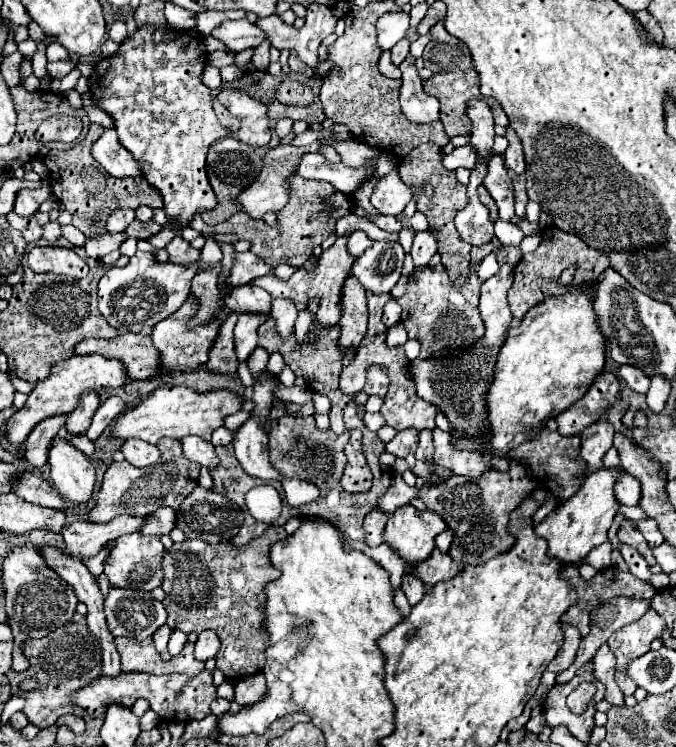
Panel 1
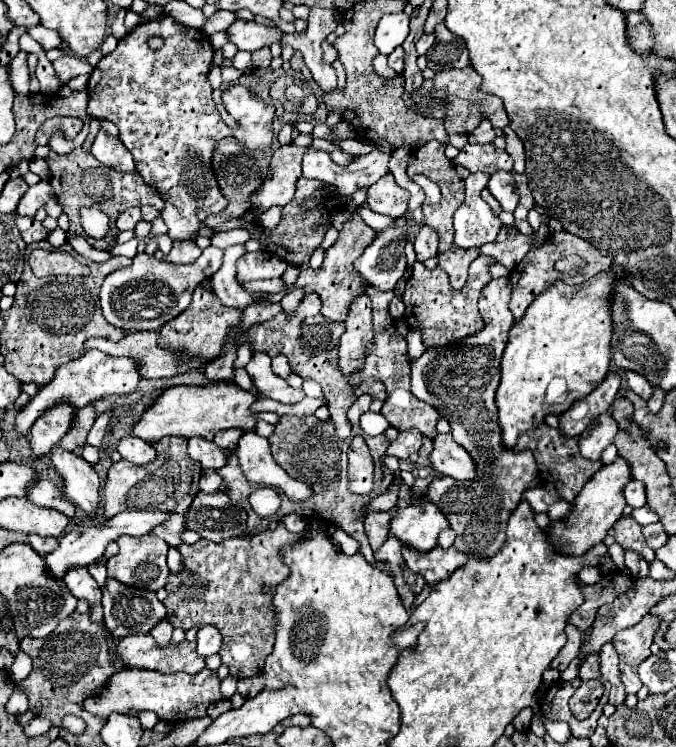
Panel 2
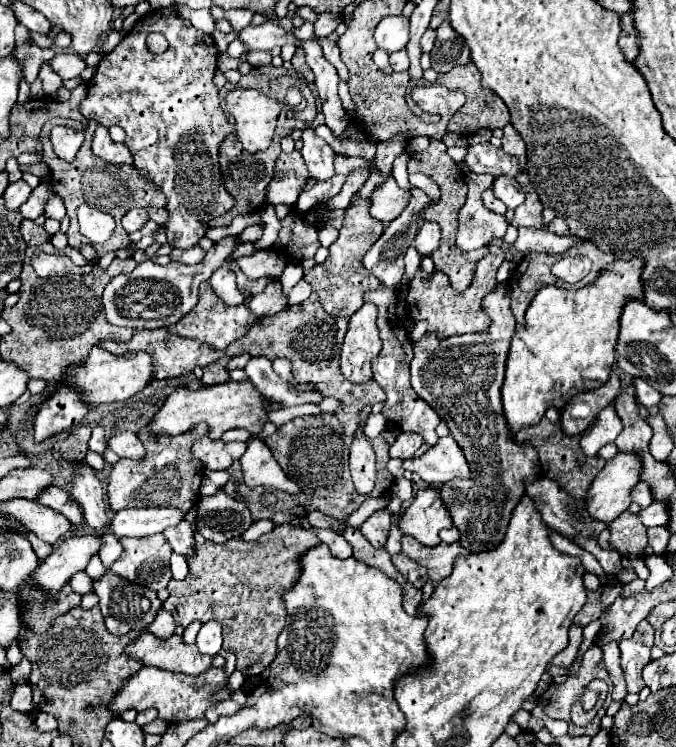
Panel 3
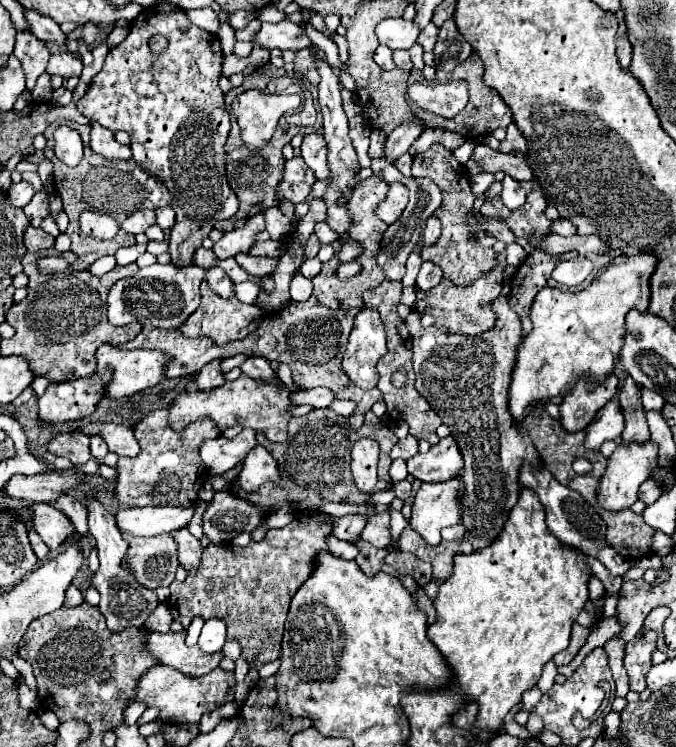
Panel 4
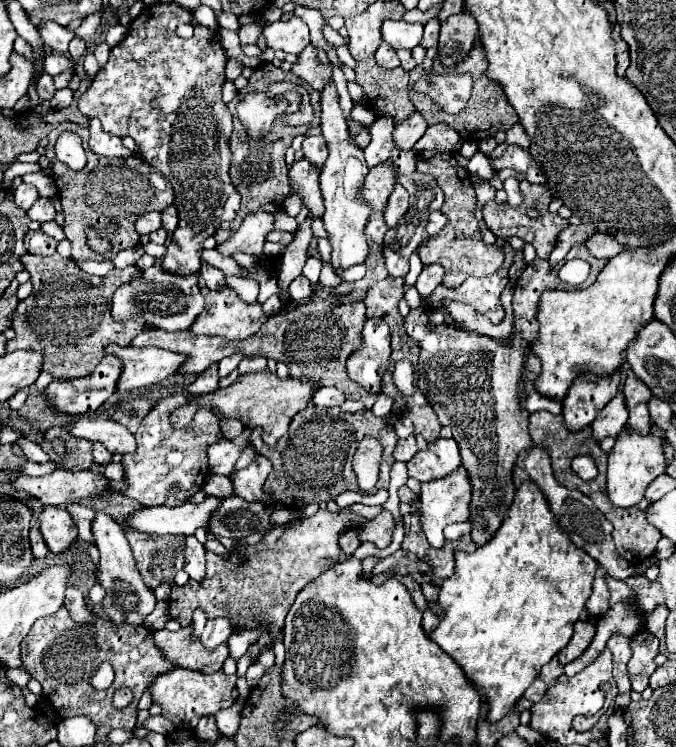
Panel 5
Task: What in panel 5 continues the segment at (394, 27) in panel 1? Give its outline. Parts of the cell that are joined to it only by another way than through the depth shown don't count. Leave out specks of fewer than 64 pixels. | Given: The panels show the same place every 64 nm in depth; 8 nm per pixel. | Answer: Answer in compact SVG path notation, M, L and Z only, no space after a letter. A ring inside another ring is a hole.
M386 20L380 28L382 40L390 44L394 50L406 48L412 50L420 44L422 38L422 24L408 24L404 20Z

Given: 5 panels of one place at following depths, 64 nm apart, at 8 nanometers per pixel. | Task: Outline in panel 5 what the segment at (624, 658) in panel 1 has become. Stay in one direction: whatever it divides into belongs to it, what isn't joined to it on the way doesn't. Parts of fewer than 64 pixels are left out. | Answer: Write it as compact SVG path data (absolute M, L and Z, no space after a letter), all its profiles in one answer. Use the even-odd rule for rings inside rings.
M640 630L632 638L632 658L628 660L628 674L632 682L632 690L644 692L648 688L648 678L656 670L654 656L658 654L658 638L648 634L648 630Z

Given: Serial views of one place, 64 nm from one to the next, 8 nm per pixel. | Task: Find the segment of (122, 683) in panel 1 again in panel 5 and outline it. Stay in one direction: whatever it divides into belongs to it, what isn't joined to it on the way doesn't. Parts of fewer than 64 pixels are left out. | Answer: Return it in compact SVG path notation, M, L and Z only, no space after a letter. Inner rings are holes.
M174 668L168 674L160 674L146 690L152 696L152 702L162 708L164 718L168 718L176 728L194 730L202 716L216 714L222 708L230 708L236 700L236 674L228 676L222 670L214 674L200 674L184 668Z

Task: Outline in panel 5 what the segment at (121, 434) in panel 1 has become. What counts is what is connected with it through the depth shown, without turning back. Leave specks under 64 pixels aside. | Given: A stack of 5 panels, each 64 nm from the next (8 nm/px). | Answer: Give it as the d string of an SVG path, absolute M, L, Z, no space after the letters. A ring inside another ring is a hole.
M266 370L262 374L240 376L232 386L220 388L212 394L204 394L204 396L190 394L188 404L176 408L174 414L170 416L170 421L173 428L188 426L192 422L192 418L196 416L196 410L206 408L210 412L220 412L222 418L236 418L248 428L260 426L264 430L262 440L268 446L276 446L276 442L288 432L288 424L290 424L292 416L308 406L308 398L312 396L314 390L316 390L316 386L312 386L306 380L296 380L296 378L282 380L276 374Z

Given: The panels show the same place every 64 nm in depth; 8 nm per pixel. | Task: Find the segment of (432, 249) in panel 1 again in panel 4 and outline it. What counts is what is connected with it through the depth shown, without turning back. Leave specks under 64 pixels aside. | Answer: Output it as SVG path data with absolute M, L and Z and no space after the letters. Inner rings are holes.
M432 216L432 218L428 218L428 222L424 226L424 234L420 238L418 248L428 248L428 246L436 244L438 238L440 238L440 220L436 216Z

